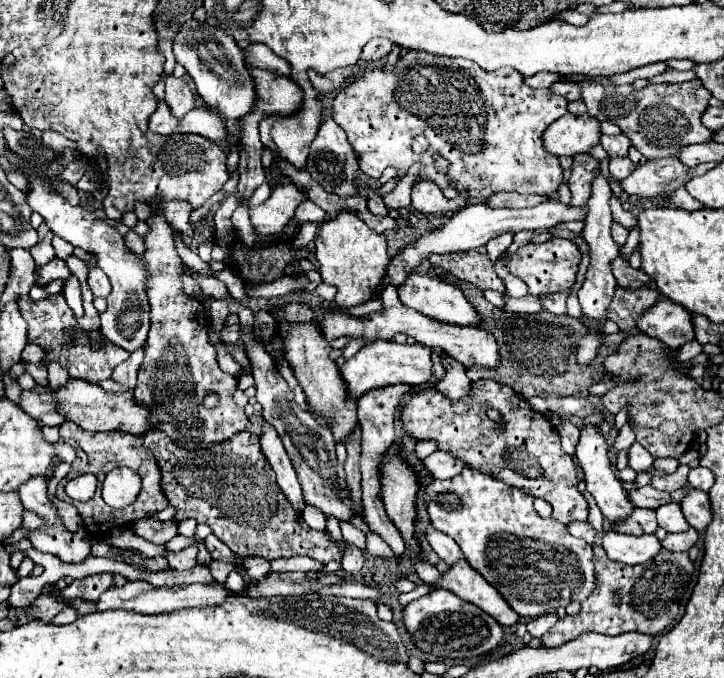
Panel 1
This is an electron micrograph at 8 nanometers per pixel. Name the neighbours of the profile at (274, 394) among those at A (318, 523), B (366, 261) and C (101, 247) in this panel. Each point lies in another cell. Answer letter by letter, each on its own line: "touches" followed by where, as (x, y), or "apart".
A: touches (318, 510)
B: apart
C: apart

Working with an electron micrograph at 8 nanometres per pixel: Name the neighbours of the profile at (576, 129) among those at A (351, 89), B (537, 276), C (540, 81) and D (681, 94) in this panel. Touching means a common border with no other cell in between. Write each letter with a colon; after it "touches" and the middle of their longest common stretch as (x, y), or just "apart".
A: touches (543, 132)
B: apart
C: apart
D: touches (592, 117)

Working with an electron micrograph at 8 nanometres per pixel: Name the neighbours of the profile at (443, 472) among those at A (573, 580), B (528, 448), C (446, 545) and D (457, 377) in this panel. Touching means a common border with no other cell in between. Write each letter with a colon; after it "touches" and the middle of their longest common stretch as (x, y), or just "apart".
A: touches (450, 477)
B: touches (454, 456)
C: apart
D: apart

